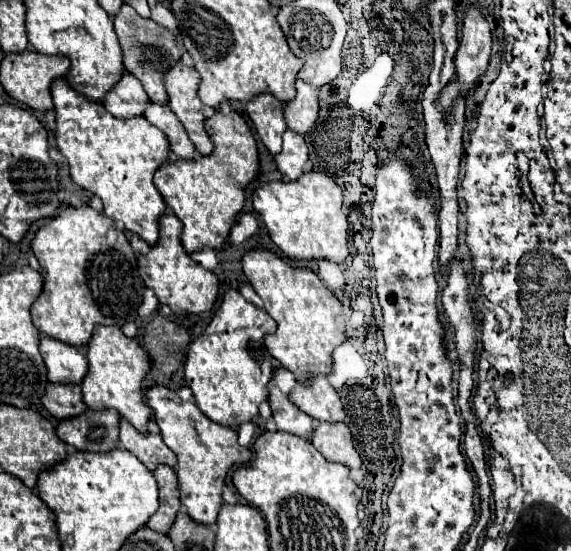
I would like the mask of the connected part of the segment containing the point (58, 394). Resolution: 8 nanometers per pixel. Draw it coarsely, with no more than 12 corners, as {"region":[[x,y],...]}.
{"region":[[48,382],[42,406],[58,420],[86,410],[78,384]]}

